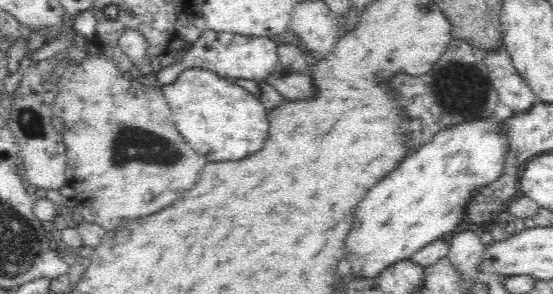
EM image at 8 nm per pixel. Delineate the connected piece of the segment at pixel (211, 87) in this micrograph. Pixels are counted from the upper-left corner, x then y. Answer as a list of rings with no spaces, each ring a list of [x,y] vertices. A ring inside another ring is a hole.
[[[190,69],[181,72],[171,85],[160,88],[171,111],[174,111],[174,123],[186,143],[190,143],[200,155],[208,157],[208,161],[230,161],[242,159],[262,147],[262,141],[268,135],[267,110],[262,103],[252,96],[248,90],[236,85],[230,78],[222,78],[209,70]]]

